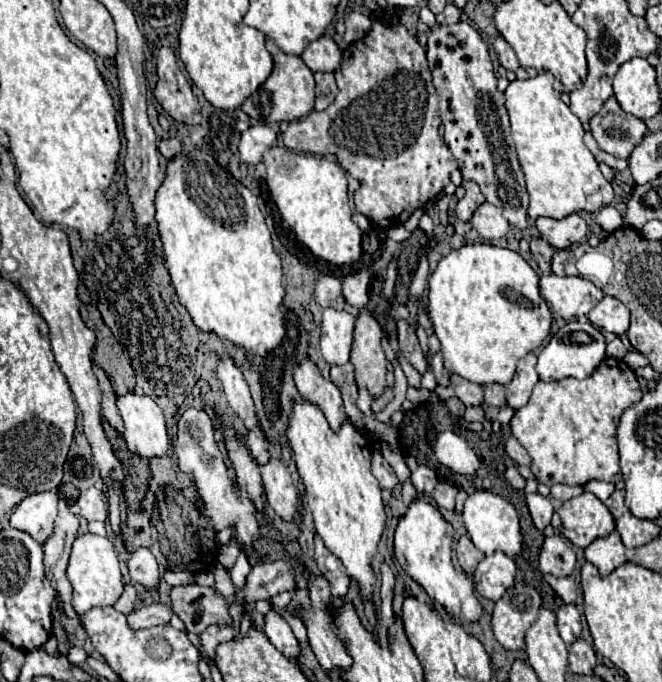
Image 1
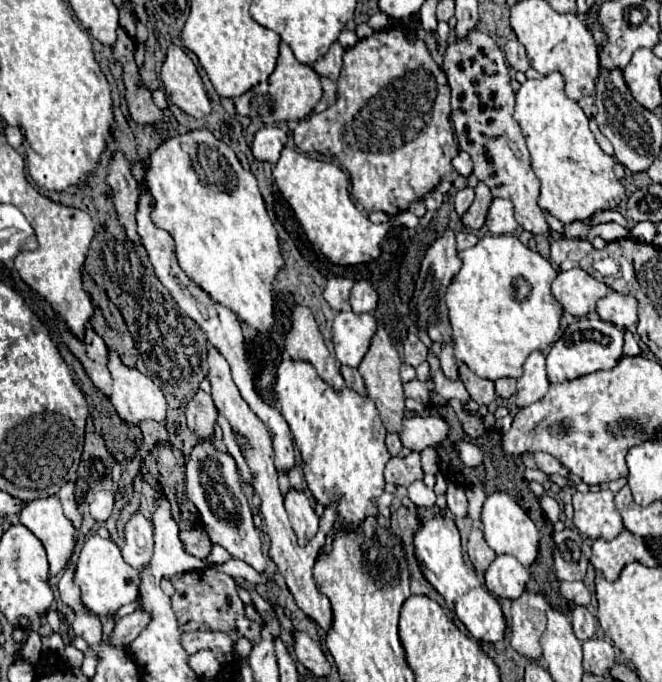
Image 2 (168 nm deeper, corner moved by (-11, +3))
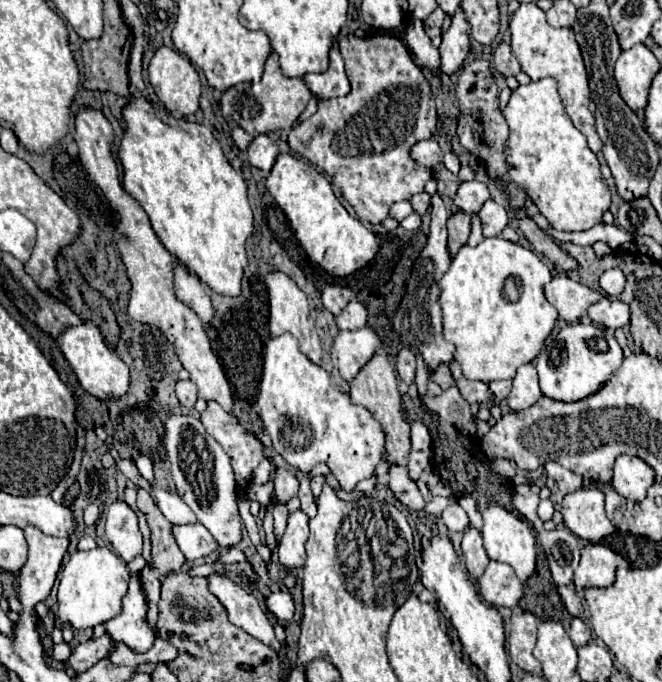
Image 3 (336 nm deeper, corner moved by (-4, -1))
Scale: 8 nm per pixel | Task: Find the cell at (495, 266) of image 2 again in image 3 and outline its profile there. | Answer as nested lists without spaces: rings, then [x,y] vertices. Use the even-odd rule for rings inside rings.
[[[500,236],[484,238],[474,248],[462,246],[458,250],[448,272],[440,280],[440,306],[444,314],[444,338],[456,346],[454,360],[460,362],[462,374],[468,380],[492,382],[514,378],[522,364],[532,362],[540,354],[544,340],[558,320],[556,308],[544,296],[544,284],[550,282],[550,278],[548,266],[534,252]]]

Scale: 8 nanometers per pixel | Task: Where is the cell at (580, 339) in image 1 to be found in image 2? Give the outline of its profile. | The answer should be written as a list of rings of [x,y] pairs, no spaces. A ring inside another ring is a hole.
[[[589,314],[561,334],[561,338],[551,346],[547,354],[547,378],[551,384],[561,384],[567,380],[575,380],[579,376],[593,374],[597,370],[611,370],[623,358],[623,330],[615,328],[615,324],[607,324],[597,314]]]

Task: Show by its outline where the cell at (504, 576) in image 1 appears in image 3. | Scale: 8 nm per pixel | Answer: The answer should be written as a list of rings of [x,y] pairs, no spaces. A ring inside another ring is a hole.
[[[490,562],[486,572],[478,578],[480,594],[492,606],[514,608],[524,594],[524,586],[520,586],[522,582],[514,574],[514,570],[502,562]]]

